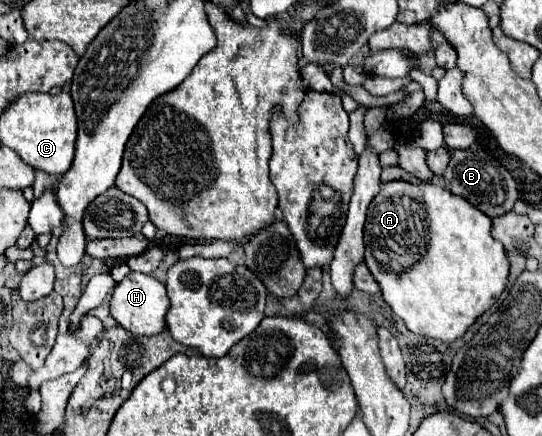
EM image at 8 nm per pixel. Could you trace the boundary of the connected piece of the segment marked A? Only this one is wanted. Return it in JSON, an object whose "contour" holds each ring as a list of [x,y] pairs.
{"contour":[[[389,181],[381,185],[379,195],[371,201],[369,211],[367,211],[367,223],[365,223],[365,263],[371,271],[371,275],[375,277],[375,281],[381,287],[383,293],[383,301],[393,309],[395,315],[399,315],[403,319],[403,323],[407,325],[409,331],[413,331],[415,335],[423,335],[423,337],[433,337],[439,341],[455,341],[459,337],[463,337],[467,333],[467,329],[485,313],[491,309],[491,305],[499,299],[499,295],[505,291],[507,285],[507,277],[509,277],[509,259],[505,255],[505,249],[501,243],[497,243],[491,237],[491,219],[477,211],[477,207],[473,207],[471,203],[467,203],[465,199],[461,199],[459,195],[453,195],[449,189],[439,187],[435,183],[421,183],[421,185],[413,185],[413,183],[405,183],[405,181]]]}

